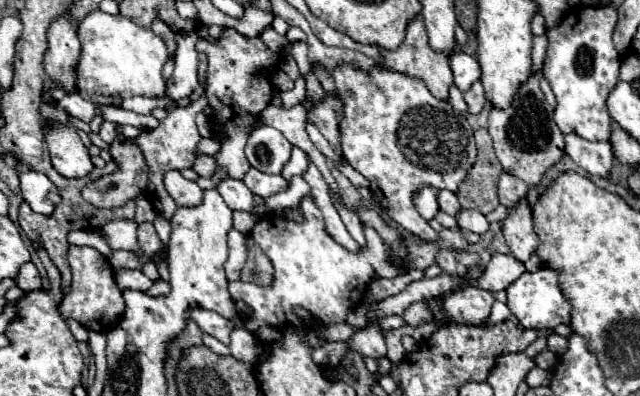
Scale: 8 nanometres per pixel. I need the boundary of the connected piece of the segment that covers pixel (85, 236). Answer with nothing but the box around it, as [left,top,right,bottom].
[68,230,112,258]

